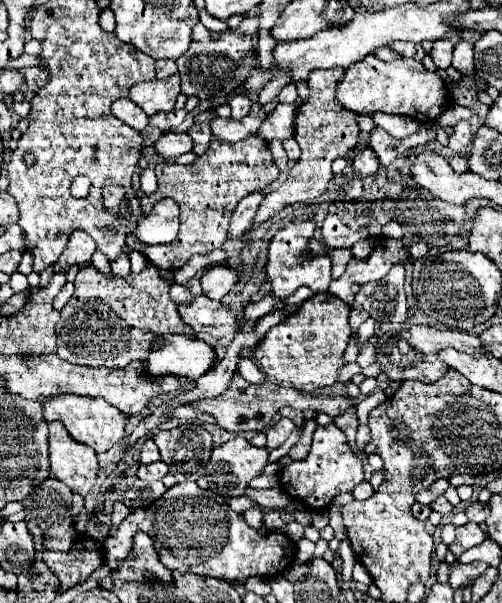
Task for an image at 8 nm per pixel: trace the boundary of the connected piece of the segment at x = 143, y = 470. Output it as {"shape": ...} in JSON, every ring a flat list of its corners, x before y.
{"shape":[[156,461,150,465,140,465,136,471,136,477,144,479,144,481,158,481,166,473,168,473,168,465,164,465,164,461]]}

